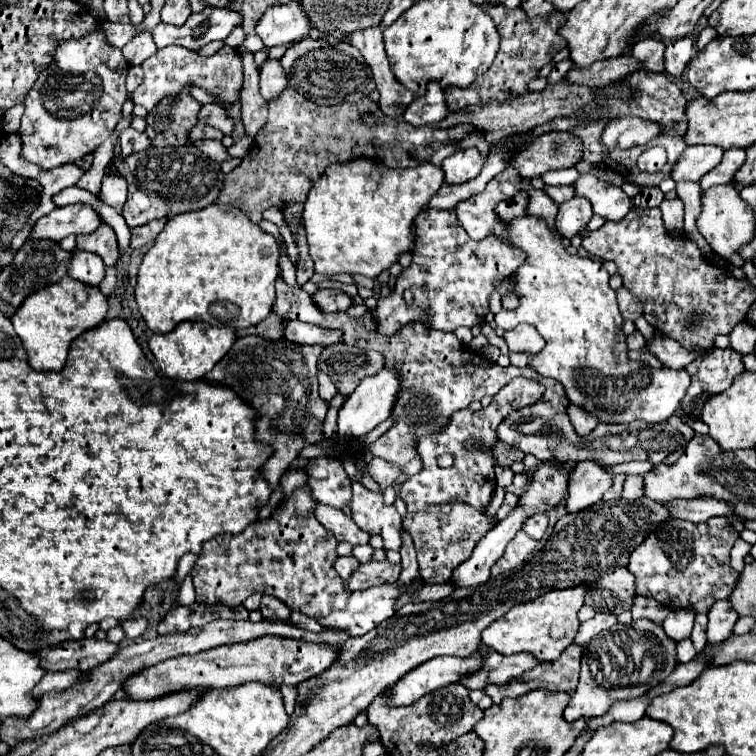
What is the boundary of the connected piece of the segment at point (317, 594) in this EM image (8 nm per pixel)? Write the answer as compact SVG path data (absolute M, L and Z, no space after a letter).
M303 485L283 499L271 517L253 521L237 535L221 533L207 541L191 573L197 603L239 607L249 595L261 593L277 597L289 609L313 619L345 609L351 593L333 569L337 539L315 519L313 507L317 501L309 493L309 485Z

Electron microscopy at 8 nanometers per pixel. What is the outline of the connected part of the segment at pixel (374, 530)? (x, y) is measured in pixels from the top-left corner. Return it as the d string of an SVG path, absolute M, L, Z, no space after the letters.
M359 481L353 483L353 499L349 503L351 519L367 533L381 535L385 549L399 551L401 547L401 515L395 507L385 507L381 493L365 489Z

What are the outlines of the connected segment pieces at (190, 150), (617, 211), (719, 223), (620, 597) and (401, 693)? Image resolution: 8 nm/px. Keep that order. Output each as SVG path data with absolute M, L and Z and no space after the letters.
M195 145L147 149L145 153L133 153L129 157L113 155L111 163L105 167L105 173L109 169L121 173L121 177L125 177L129 185L127 203L121 213L129 227L139 227L159 217L199 211L217 199L223 183L219 163L211 161Z
M581 173L579 179L573 183L575 195L589 199L593 205L593 213L601 215L603 219L619 221L631 209L631 199L621 187L615 187L609 181L599 179L593 173Z
M729 183L729 185L715 185L703 191L701 197L701 215L697 219L697 229L699 233L707 239L711 249L719 253L723 259L729 259L731 253L735 253L741 245L749 243L755 235L755 217L753 209L739 197L739 191Z
M625 567L615 569L611 575L597 579L589 585L585 595L585 605L591 605L599 613L623 613L633 605L635 577Z
M473 655L467 659L459 657L435 657L429 659L425 665L411 669L387 689L387 705L413 705L413 701L421 699L423 695L445 687L449 683L459 681L461 675L475 673L481 667L481 657Z

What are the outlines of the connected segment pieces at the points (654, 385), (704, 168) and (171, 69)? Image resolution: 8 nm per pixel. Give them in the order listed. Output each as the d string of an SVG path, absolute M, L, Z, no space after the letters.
M509 167L509 169L501 171L497 177L493 177L493 181L489 181L489 185L481 193L461 201L461 205L455 207L457 219L463 225L463 229L469 233L469 237L483 239L485 235L495 233L509 245L515 245L527 253L525 263L515 271L515 275L517 275L515 291L521 295L521 305L515 311L499 311L495 315L497 327L509 331L521 323L533 325L543 335L543 339L547 343L545 343L543 351L537 353L529 361L529 367L533 367L543 377L553 377L559 383L563 383L569 401L581 409L585 409L587 413L595 413L595 417L601 423L631 423L631 421L663 423L663 421L667 421L667 417L671 417L675 413L675 409L679 407L681 399L687 393L689 373L685 369L669 369L669 367L653 369L641 361L629 361L629 357L627 357L629 349L625 343L625 333L621 329L623 317L617 307L615 291L609 287L609 273L603 269L601 261L589 259L589 257L585 259L579 255L569 255L565 251L565 247L561 245L561 235L557 231L547 229L545 221L541 221L537 217L525 215L511 223L497 221L493 207L499 201L517 195L519 185L521 185L521 175Z
M693 145L681 153L679 161L671 169L673 181L699 181L707 171L719 165L723 151L713 145Z
M227 45L221 47L211 57L201 57L199 53L189 51L185 47L157 49L155 55L151 55L149 59L145 59L141 63L141 69L143 69L145 77L143 77L143 83L133 91L133 101L135 101L135 105L143 105L147 111L157 107L163 97L177 95L177 93L181 93L181 89L185 89L189 85L197 85L197 87L209 91L209 95L213 95L215 99L221 99L219 103L223 107L231 107L233 103L239 101L239 95L241 95L241 85L243 85L241 55L237 49L227 47Z

